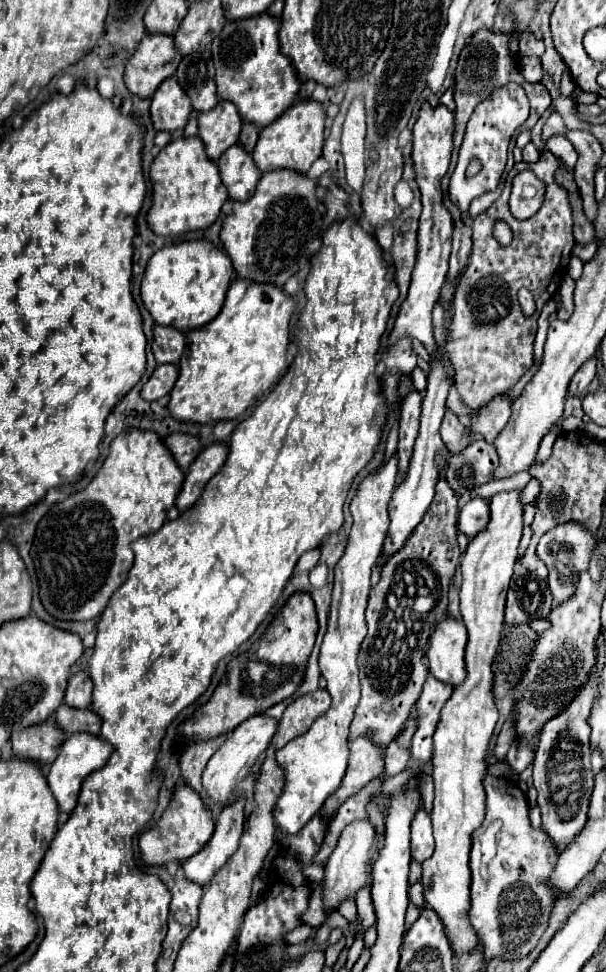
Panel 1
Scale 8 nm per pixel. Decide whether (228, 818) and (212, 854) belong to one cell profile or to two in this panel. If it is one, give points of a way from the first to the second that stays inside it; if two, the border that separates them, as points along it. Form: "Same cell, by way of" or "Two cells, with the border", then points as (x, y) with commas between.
Same cell, by way of (221, 836)

